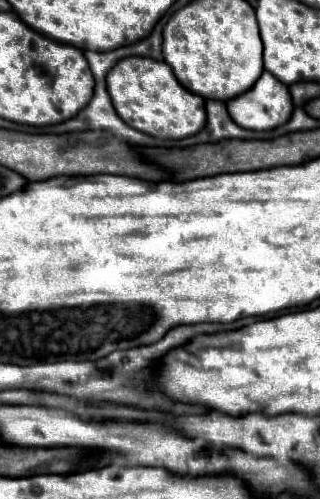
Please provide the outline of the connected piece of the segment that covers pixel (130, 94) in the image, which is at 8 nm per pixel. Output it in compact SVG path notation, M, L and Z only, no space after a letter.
M125 57L107 73L107 91L117 115L133 129L159 139L185 139L205 127L205 101L179 85L171 67L149 57Z

